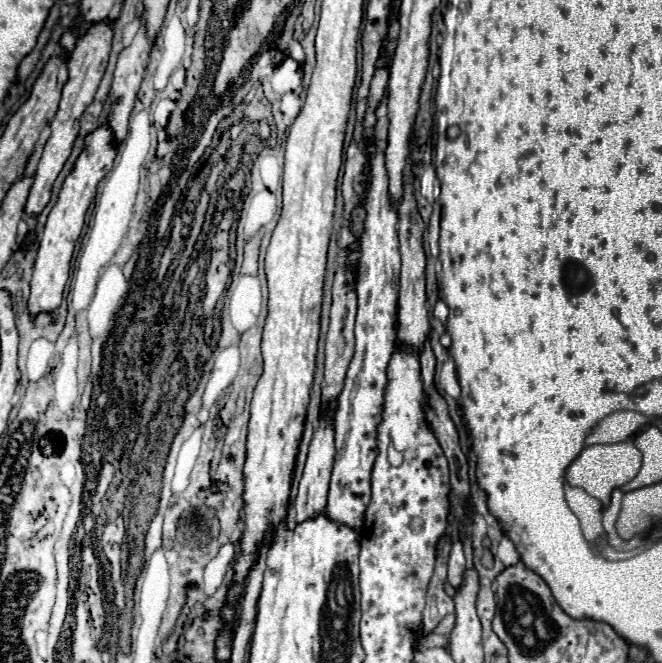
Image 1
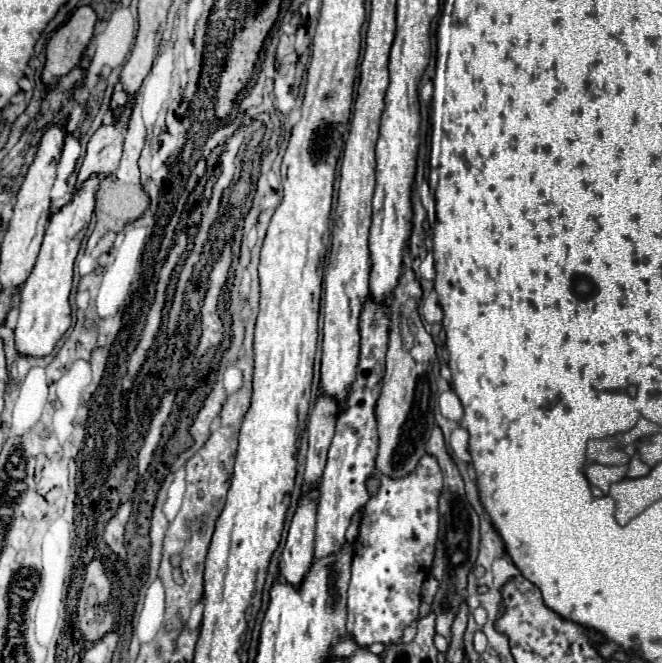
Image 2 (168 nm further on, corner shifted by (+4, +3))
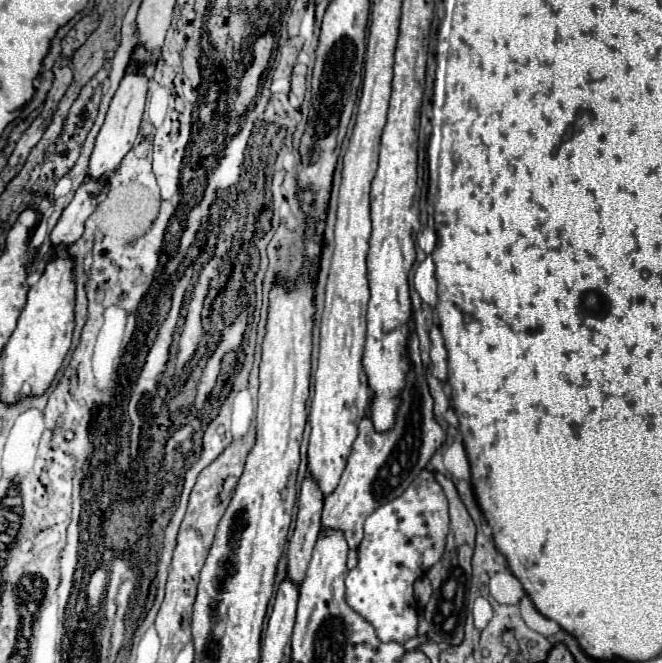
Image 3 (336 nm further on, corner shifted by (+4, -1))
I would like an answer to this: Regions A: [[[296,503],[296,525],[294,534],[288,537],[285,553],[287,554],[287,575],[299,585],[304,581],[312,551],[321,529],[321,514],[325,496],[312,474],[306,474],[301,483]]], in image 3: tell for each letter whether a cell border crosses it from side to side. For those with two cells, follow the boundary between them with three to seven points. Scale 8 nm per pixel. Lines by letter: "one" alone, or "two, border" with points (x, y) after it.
A: one

